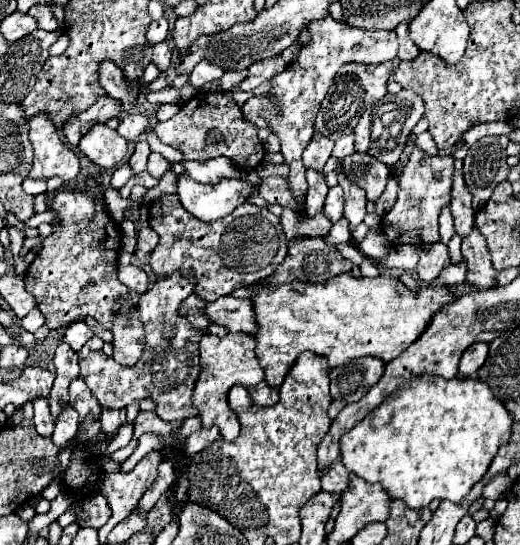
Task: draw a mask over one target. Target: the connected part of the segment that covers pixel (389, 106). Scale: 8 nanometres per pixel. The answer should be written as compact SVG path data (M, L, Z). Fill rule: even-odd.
M401 90L399 94L383 96L379 104L373 104L371 108L367 108L359 124L355 126L355 150L377 156L383 164L393 166L399 160L413 126L423 118L423 112L425 112L423 98L419 98L411 90Z

